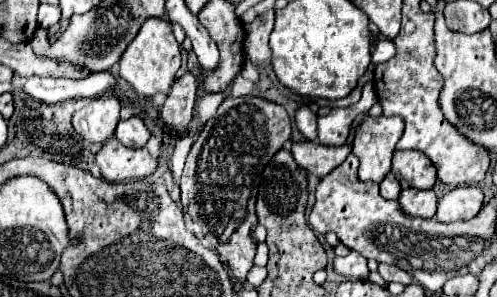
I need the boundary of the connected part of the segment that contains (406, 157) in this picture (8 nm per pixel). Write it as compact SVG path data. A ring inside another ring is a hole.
M394 152L392 172L402 188L430 190L436 182L436 170L432 168L432 162L420 152Z

